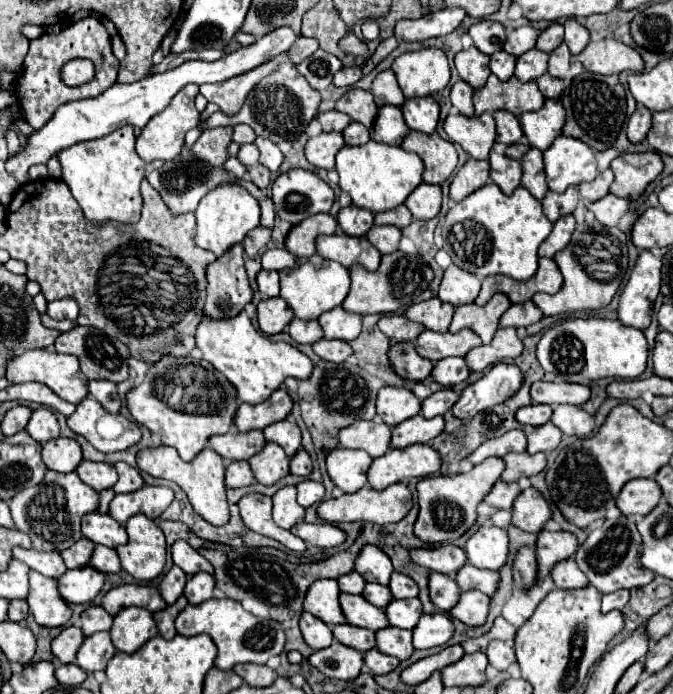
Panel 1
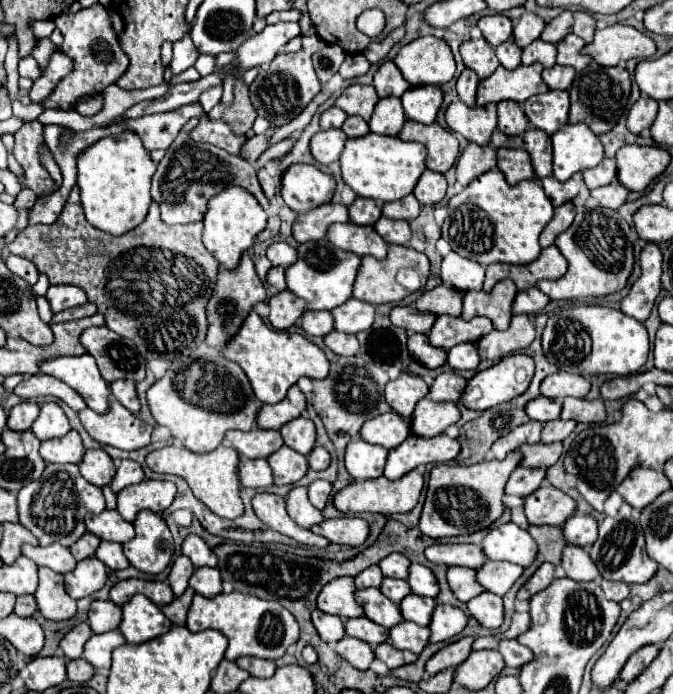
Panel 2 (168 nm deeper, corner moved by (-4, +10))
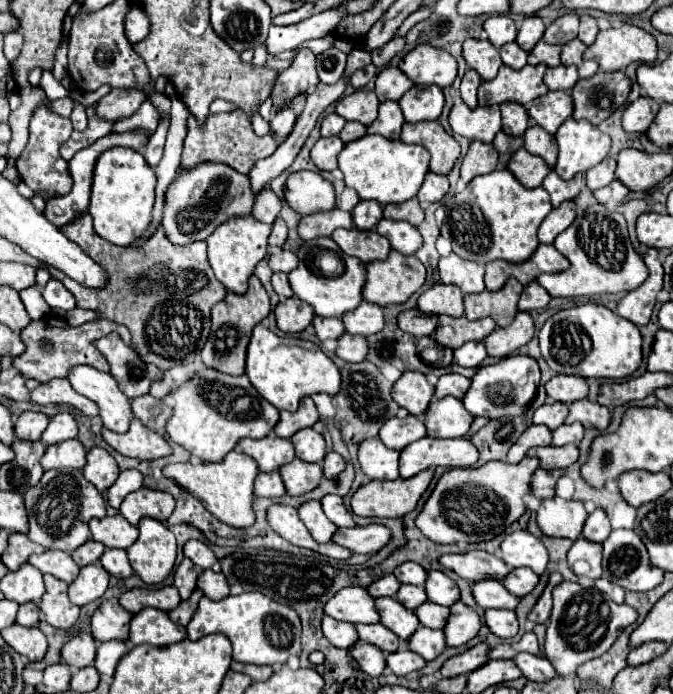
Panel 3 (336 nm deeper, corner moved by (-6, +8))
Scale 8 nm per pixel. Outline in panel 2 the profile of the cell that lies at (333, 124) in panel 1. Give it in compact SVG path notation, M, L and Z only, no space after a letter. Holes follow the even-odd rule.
M333 106L333 108L329 108L329 110L325 110L325 112L321 114L321 130L341 128L343 122L345 122L345 118L347 118L347 114L345 114L341 108Z

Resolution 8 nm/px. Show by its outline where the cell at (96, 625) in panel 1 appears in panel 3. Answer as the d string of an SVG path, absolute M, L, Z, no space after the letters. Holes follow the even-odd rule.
M103 602L93 618L91 618L91 634L95 640L99 642L107 642L113 638L119 640L127 640L129 636L129 622L131 622L131 612L125 612L125 608L121 608L115 602Z

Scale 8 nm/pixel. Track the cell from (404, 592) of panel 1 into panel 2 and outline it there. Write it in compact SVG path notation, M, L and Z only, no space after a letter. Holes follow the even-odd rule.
M411 564L407 582L409 582L413 594L429 596L429 598L437 598L437 594L439 594L439 584L437 584L435 574L423 564Z

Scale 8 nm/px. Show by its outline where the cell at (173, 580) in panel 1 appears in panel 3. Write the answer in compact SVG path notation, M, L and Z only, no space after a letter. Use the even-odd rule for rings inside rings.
M183 558L183 562L179 564L179 568L175 570L175 588L181 594L181 600L187 600L191 596L191 592L195 590L195 582L197 582L197 570L195 564L189 558Z

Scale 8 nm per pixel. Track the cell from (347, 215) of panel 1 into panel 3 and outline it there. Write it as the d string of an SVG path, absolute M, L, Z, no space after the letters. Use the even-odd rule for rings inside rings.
M361 200L353 208L353 222L359 230L371 230L383 218L383 208L375 200Z

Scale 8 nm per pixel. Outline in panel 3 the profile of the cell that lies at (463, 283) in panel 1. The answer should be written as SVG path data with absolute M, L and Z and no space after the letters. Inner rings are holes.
M449 254L439 260L441 282L459 286L463 294L473 294L473 292L485 290L483 272L485 272L485 268L481 264L461 260L455 254Z

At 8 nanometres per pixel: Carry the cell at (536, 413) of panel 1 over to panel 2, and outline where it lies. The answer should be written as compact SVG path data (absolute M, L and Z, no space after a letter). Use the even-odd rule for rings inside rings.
M539 396L539 398L531 400L525 410L531 420L551 422L551 420L557 420L561 414L561 400L551 400L551 398Z

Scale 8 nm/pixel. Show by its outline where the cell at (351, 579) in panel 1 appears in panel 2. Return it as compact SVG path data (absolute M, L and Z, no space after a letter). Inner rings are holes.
M369 566L367 570L363 570L355 578L355 586L359 590L363 590L363 588L379 588L381 582L383 582L383 572L379 570L379 566Z

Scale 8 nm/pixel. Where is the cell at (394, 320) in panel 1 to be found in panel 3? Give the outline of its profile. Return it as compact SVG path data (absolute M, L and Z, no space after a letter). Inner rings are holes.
M417 308L403 310L397 320L399 320L399 328L407 334L413 334L415 338L431 336L437 328L437 316L427 316L423 312L419 312Z

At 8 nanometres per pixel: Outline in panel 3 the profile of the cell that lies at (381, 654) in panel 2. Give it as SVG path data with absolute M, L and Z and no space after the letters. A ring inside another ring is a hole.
M403 650L403 652L391 652L387 656L387 666L391 668L393 674L405 676L407 672L421 670L425 666L425 660L421 656L417 656L415 652L411 652L411 650Z

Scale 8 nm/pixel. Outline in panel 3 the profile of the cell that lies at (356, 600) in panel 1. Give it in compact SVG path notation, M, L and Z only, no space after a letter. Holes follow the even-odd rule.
M381 596L375 598L375 606L379 610L379 622L387 626L391 632L395 632L401 640L407 640L419 626L419 620L413 610L407 610L403 604L399 604L395 598Z

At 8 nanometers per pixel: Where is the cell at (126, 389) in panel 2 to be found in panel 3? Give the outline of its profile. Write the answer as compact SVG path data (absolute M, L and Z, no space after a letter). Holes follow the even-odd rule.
M149 394L133 398L131 400L131 410L147 428L151 428L155 432L163 430L165 420L169 420L169 416L171 416L171 408L167 404L163 404L161 400L151 398Z

